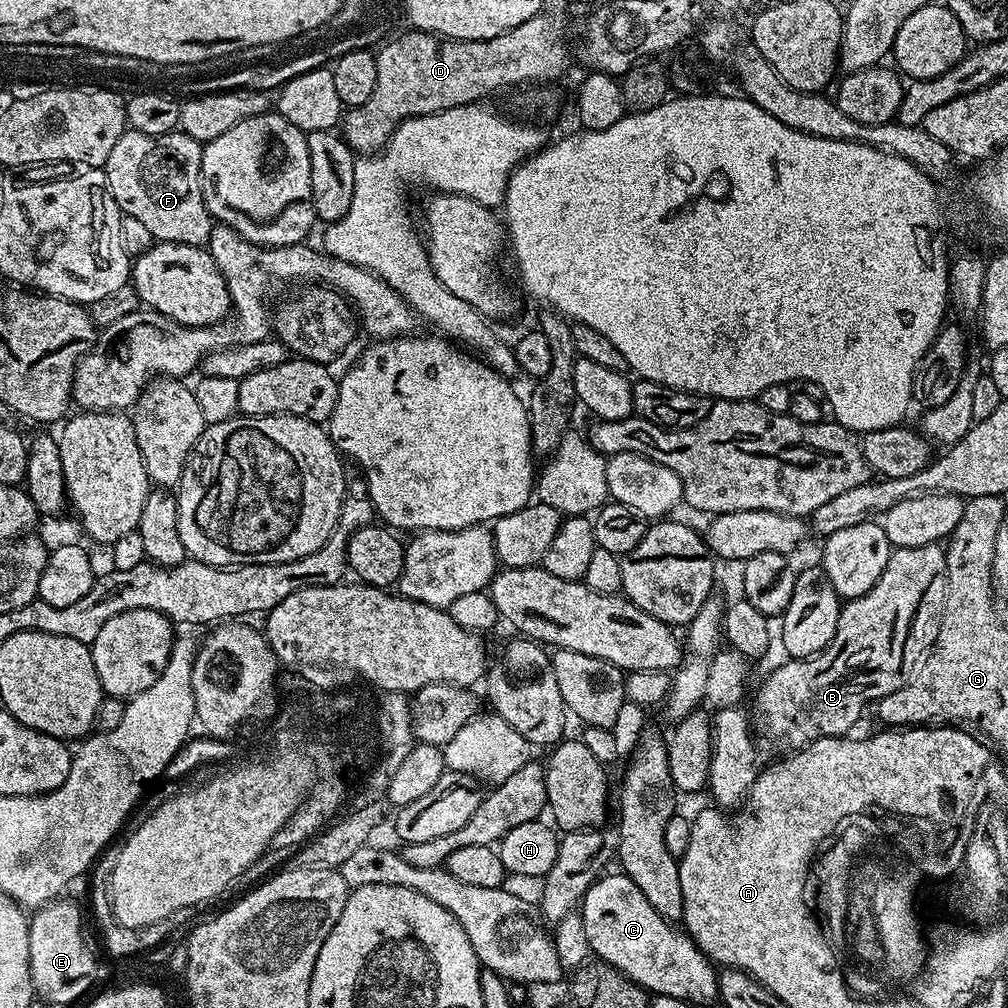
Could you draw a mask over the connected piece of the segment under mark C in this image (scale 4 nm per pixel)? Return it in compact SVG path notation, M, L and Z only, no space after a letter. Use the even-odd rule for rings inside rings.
M601 875L595 880L588 887L578 912L591 955L605 964L613 964L649 994L682 998L693 1005L715 1001L720 995L717 965L692 941L687 931L664 920L650 906L630 877L617 875Z

